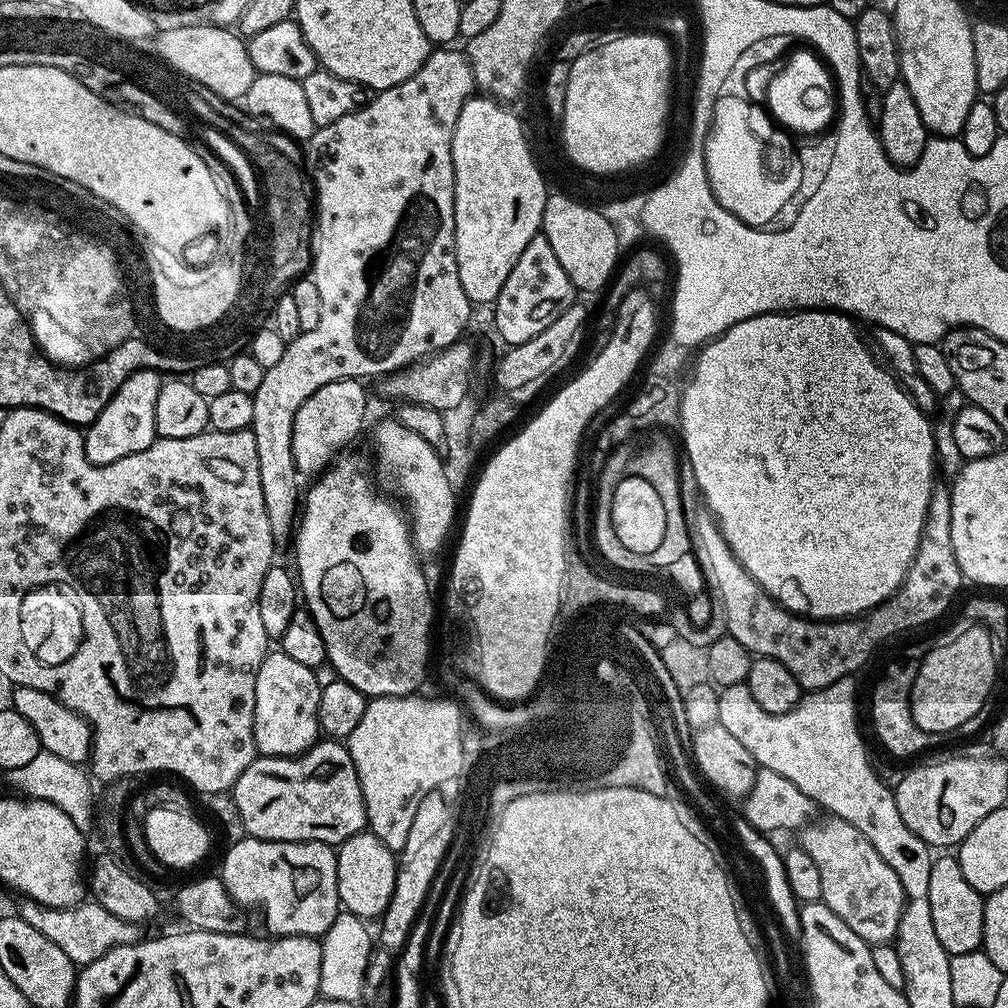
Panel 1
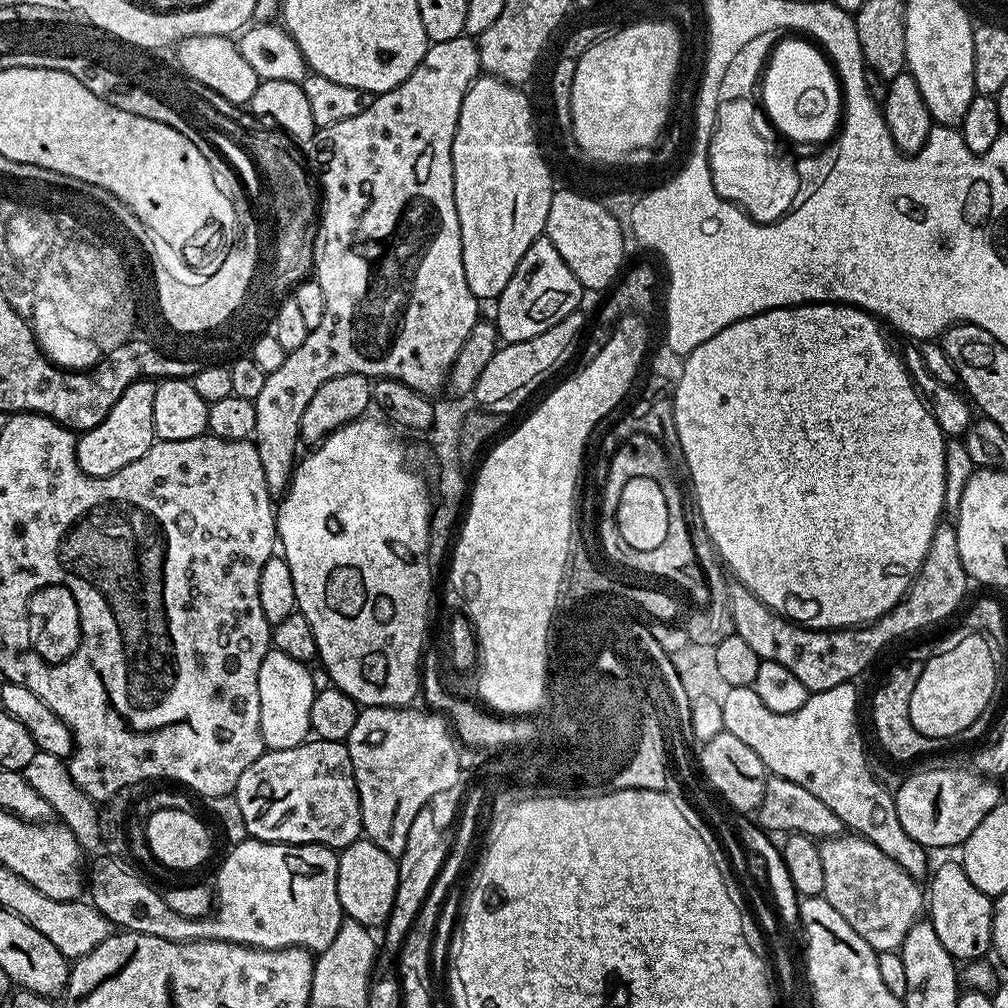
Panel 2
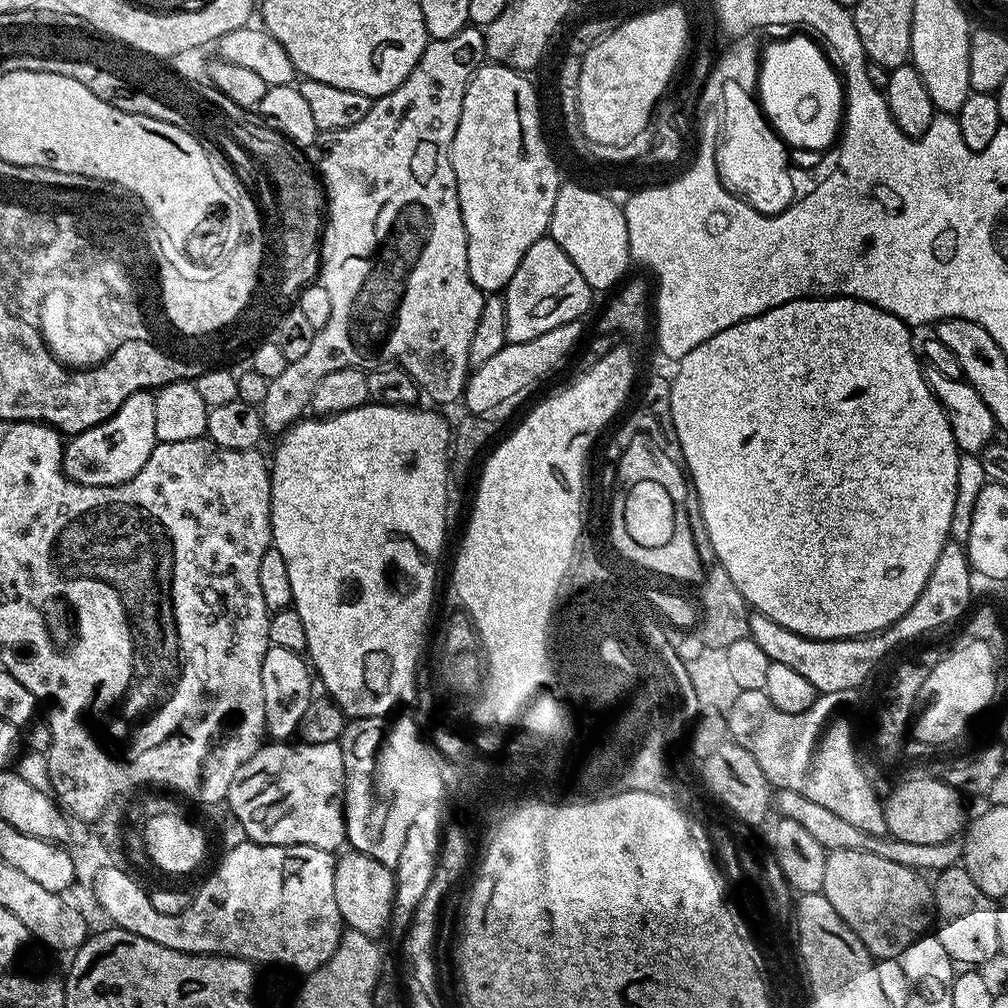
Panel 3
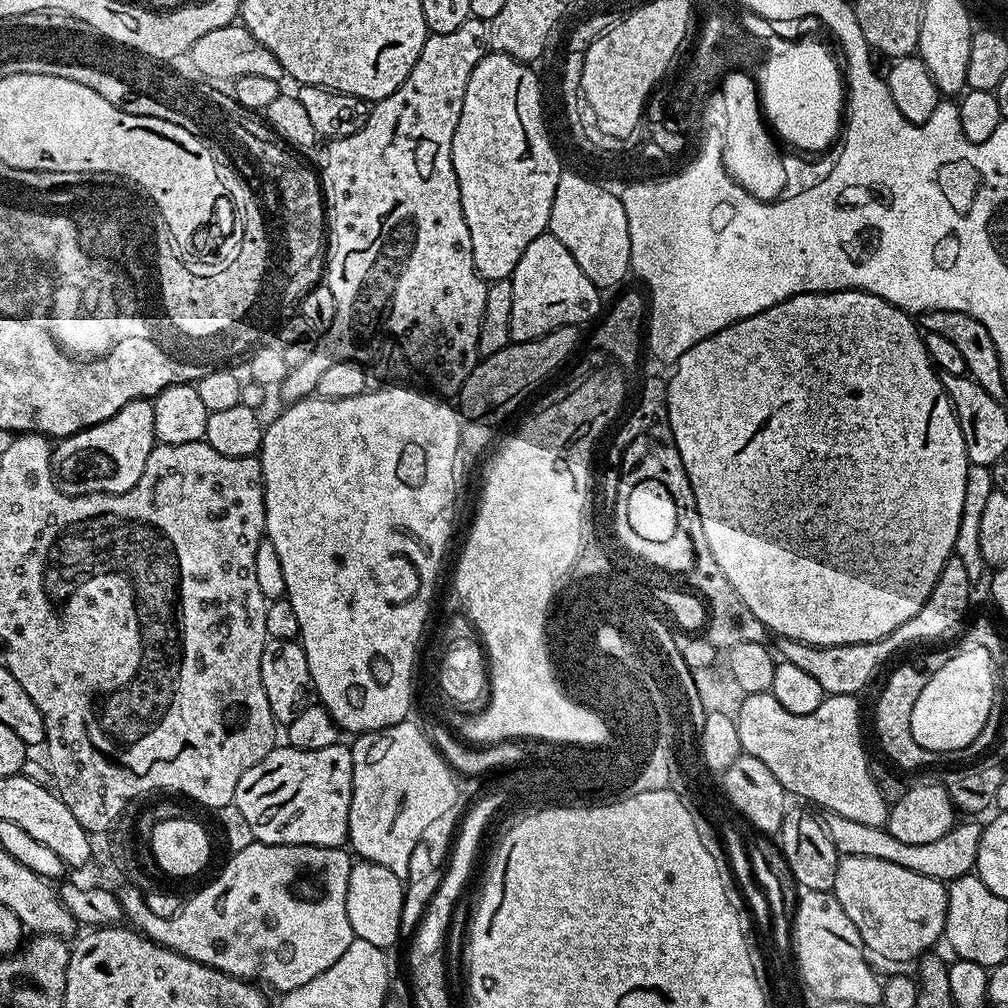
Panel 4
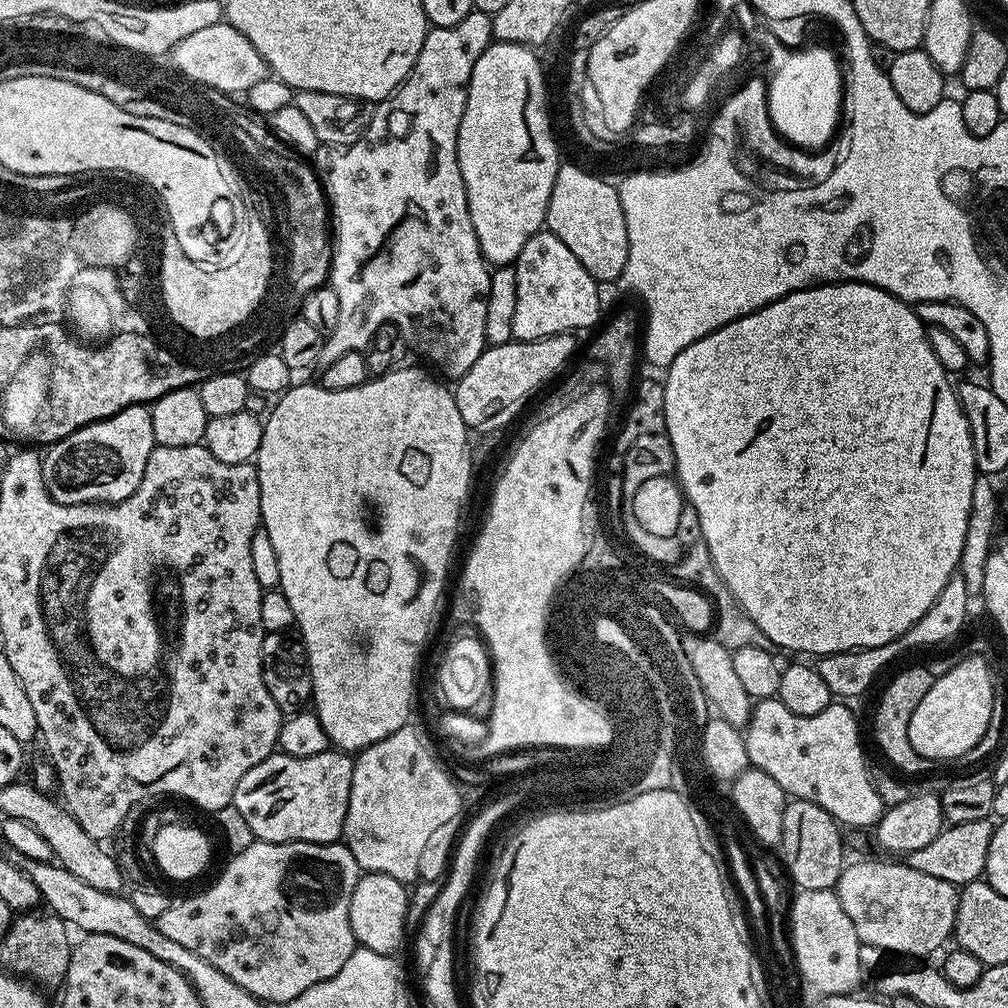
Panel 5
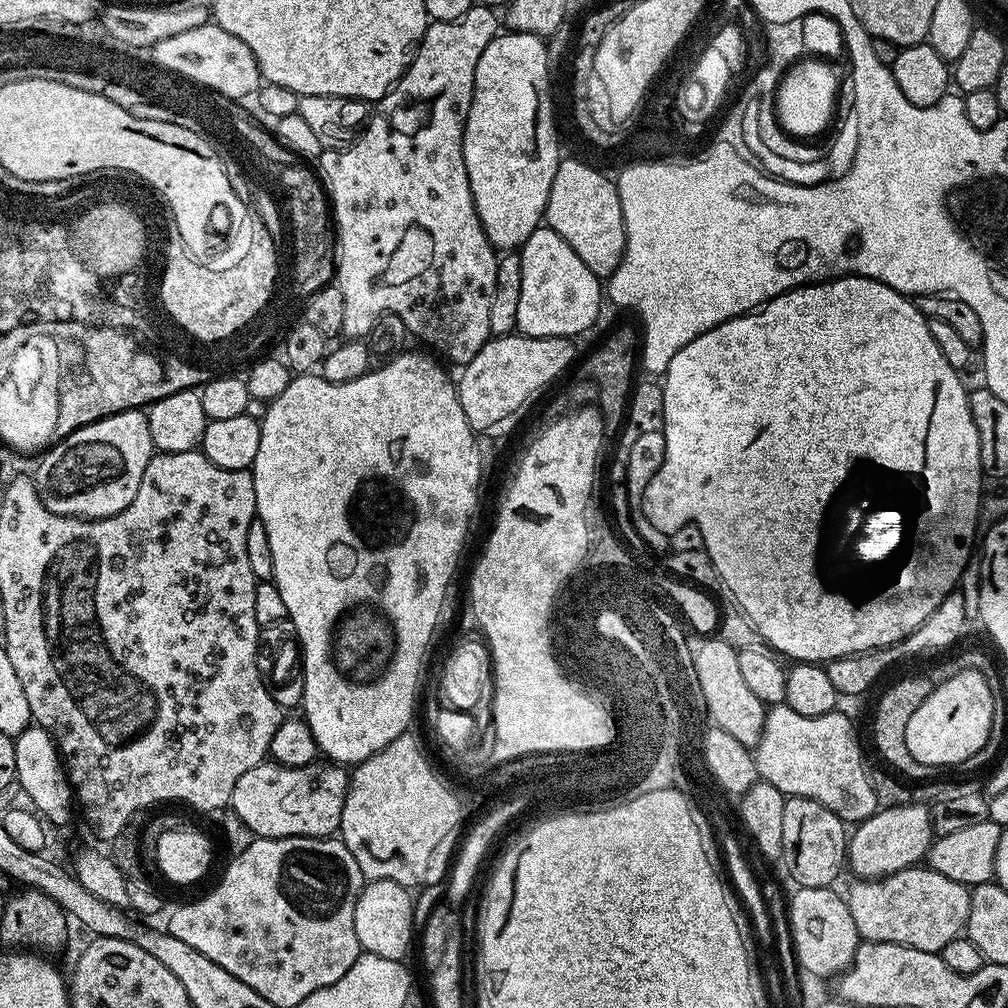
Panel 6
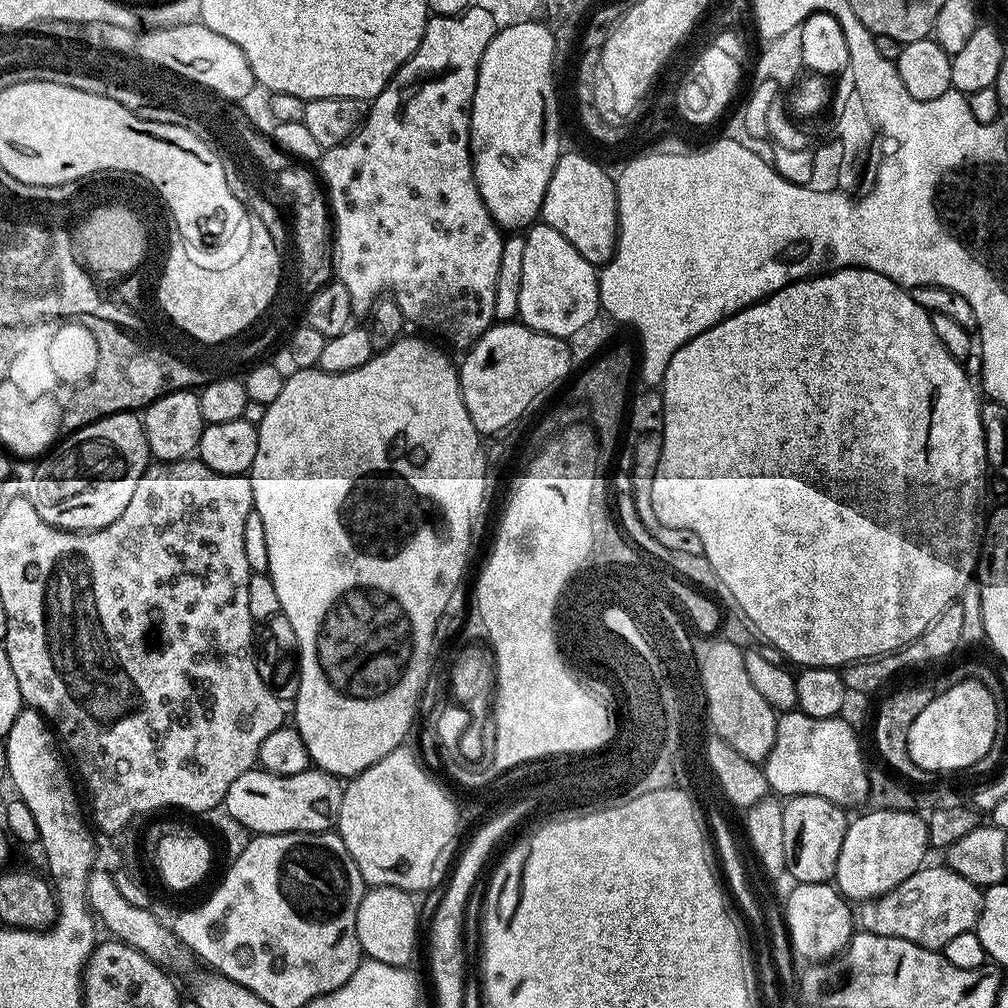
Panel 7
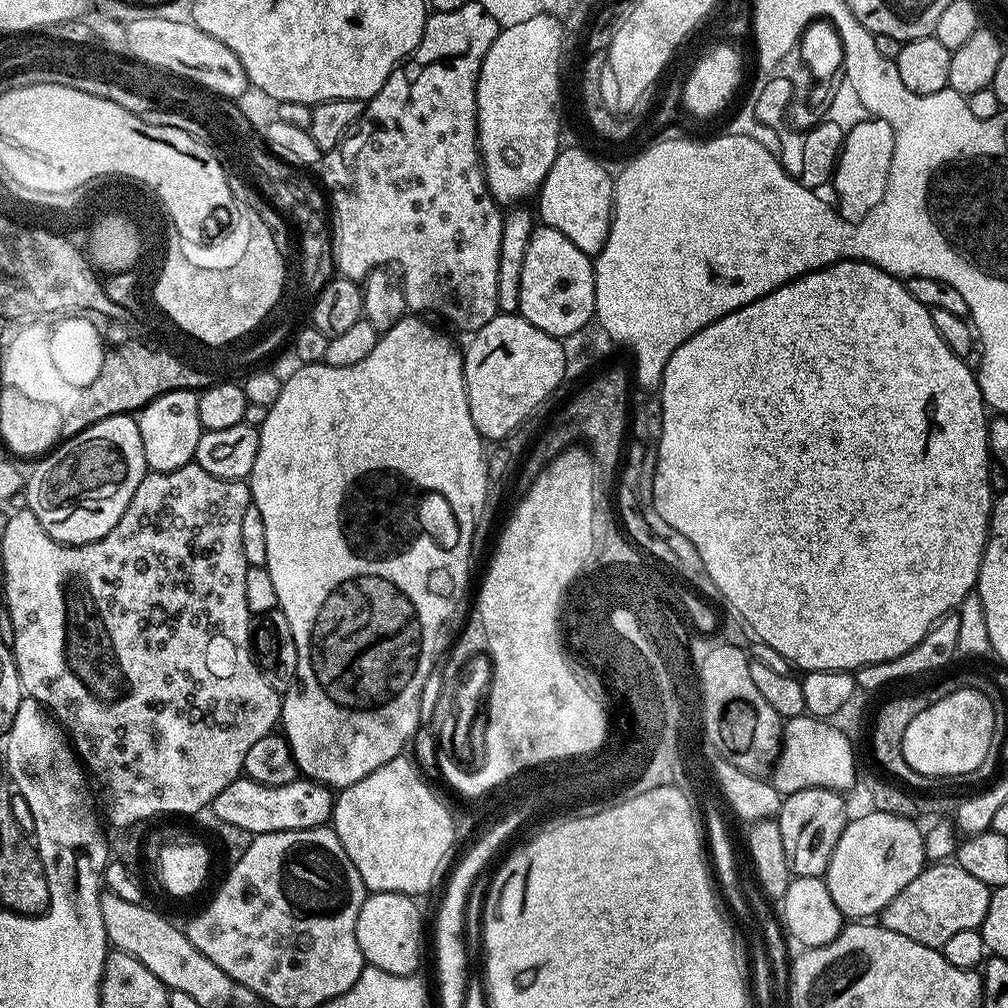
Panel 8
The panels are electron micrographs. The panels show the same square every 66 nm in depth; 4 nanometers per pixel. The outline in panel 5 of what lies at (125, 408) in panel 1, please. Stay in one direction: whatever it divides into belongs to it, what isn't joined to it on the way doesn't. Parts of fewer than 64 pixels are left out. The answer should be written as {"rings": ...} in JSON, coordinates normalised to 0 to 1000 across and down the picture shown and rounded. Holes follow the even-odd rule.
{"rings":[[[142,401],[113,411],[107,417],[97,417],[95,421],[86,421],[71,429],[65,435],[56,438],[43,449],[40,461],[42,474],[46,478],[46,486],[54,498],[63,500],[116,500],[133,486],[137,486],[137,478],[141,478],[141,470],[145,466],[145,458],[152,444],[156,443],[151,422],[151,410]]]}

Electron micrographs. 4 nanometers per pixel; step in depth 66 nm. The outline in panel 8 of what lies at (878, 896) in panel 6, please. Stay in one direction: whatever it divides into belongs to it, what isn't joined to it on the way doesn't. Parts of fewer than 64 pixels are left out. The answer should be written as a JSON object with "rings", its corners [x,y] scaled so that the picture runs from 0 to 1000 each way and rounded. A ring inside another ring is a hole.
{"rings":[[[925,855],[918,860],[877,901],[875,906],[875,916],[878,921],[887,923],[887,927],[899,927],[899,931],[907,931],[907,935],[915,935],[919,938],[930,942],[936,941],[938,935],[942,935],[945,927],[950,927],[953,923],[969,923],[973,915],[978,911],[978,903],[982,903],[982,891],[984,882],[978,879],[978,875],[970,875],[966,867],[958,867],[954,859],[947,855]]]}

